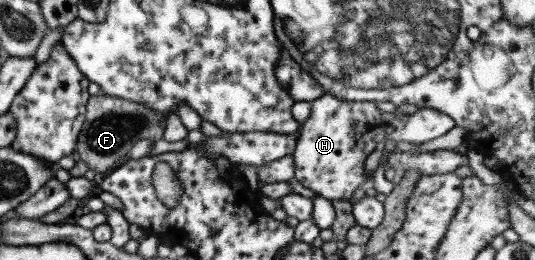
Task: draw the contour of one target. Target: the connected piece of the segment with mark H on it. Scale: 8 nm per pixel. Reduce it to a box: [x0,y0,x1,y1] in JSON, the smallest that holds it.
[292,94,453,200]

